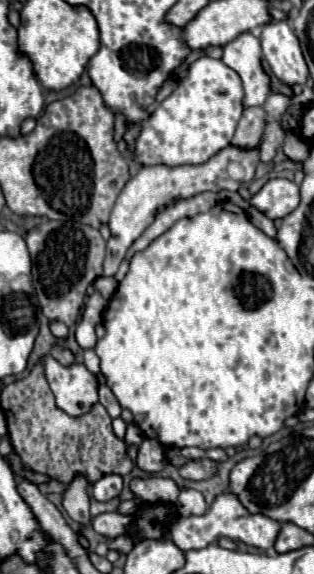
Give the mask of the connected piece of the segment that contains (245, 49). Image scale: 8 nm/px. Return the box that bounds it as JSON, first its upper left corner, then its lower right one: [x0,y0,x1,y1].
[223,34,269,108]

